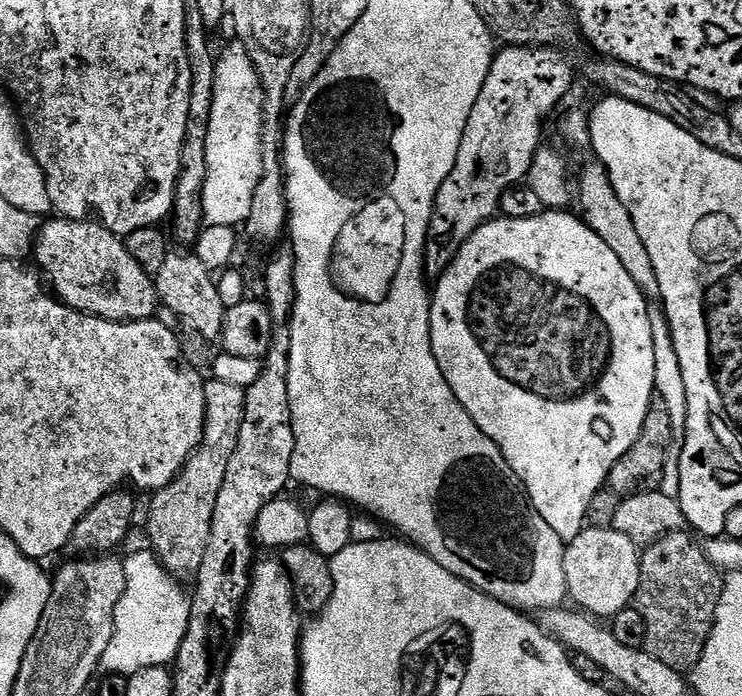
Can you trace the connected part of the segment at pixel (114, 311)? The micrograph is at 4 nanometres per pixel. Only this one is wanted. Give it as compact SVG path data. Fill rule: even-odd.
M92 218L86 220L55 219L49 219L40 228L35 239L34 255L36 254L37 262L44 267L43 275L60 303L84 312L88 316L100 316L104 320L150 320L157 315L156 307L160 308L162 303L155 279L150 275L149 269L143 268L132 257L127 243L121 237Z

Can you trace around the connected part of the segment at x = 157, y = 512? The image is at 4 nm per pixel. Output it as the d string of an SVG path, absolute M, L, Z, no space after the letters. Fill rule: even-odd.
M215 382L207 385L208 417L204 420L204 436L196 452L184 463L182 469L165 488L151 497L152 505L148 508L148 540L151 551L155 552L165 570L177 582L191 581L198 574L198 566L202 566L202 554L206 552L206 542L210 536L210 522L214 518L214 502L218 502L218 490L222 490L222 478L226 478L226 466L230 466L230 458L234 454L234 446L238 446L238 434L244 421L245 389L238 386L226 386Z

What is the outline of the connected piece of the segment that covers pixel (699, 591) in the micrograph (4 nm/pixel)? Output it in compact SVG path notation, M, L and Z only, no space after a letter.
M684 530L668 532L640 552L640 581L634 601L644 620L644 651L682 674L695 668L702 658L724 589L721 569L712 565L695 539Z

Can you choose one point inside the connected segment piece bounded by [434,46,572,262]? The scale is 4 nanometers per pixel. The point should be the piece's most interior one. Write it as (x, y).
(524, 85)

